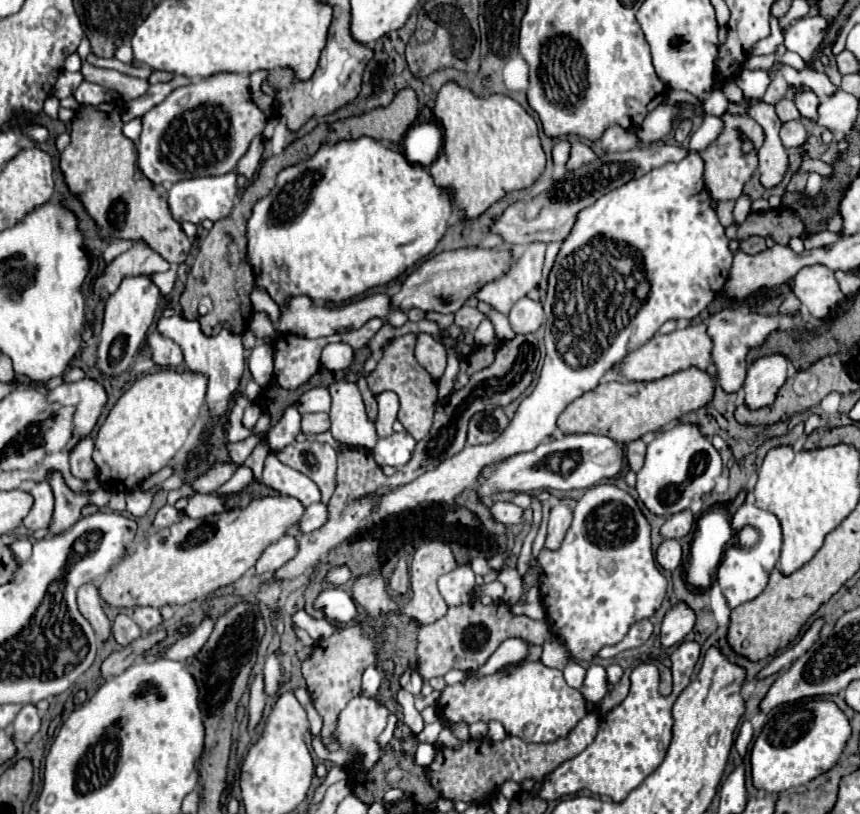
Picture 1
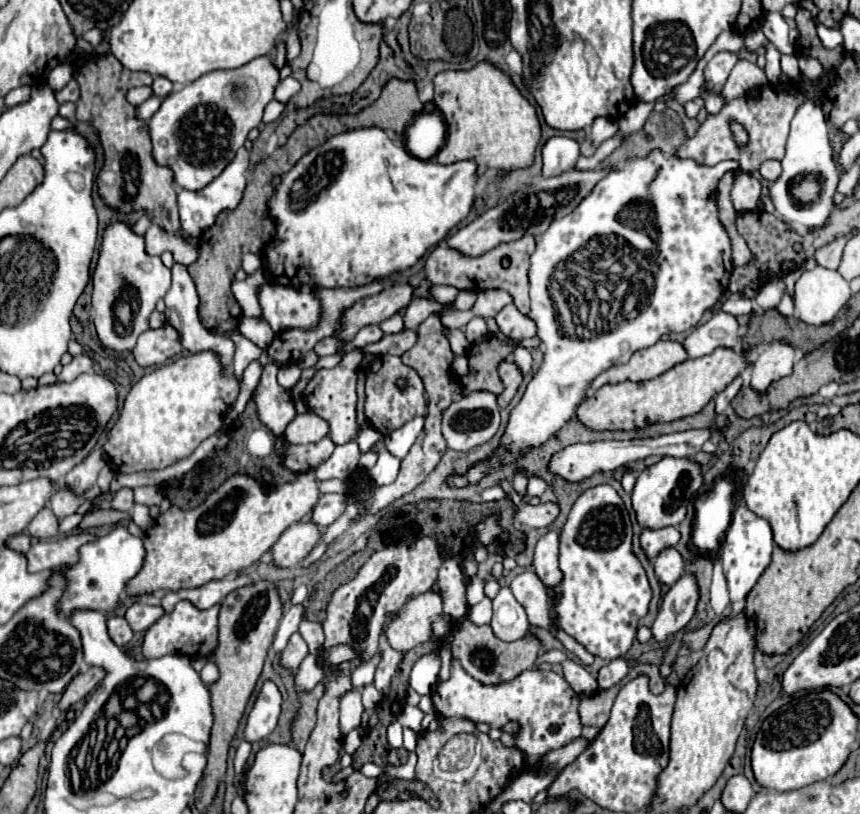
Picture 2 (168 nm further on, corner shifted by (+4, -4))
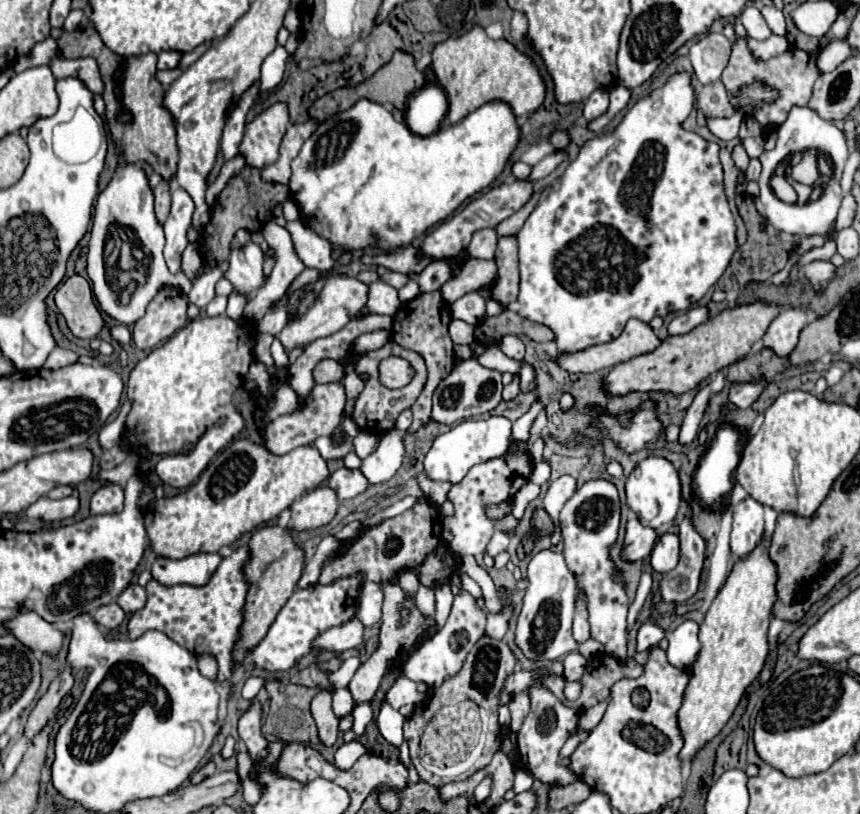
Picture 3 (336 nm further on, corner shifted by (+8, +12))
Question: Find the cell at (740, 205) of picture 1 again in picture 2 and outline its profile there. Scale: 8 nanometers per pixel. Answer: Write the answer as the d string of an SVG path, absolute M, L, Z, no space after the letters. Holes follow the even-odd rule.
M739 174L735 178L733 190L731 190L731 200L737 212L749 212L753 208L751 202L757 202L761 194L761 182L753 178L751 174Z

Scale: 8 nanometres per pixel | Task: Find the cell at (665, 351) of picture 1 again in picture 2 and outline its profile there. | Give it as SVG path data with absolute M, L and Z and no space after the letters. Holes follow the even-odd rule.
M659 340L653 346L649 346L647 350L635 352L631 356L631 360L627 364L621 366L613 366L605 372L601 372L591 388L599 390L605 384L619 384L619 382L645 382L651 378L657 378L659 374L671 370L673 366L685 362L687 350L681 342L673 342L673 340Z

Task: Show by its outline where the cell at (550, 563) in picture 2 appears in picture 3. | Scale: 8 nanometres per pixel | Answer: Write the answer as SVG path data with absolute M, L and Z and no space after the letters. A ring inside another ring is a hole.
M553 548L537 552L529 562L527 582L529 584L525 588L523 608L517 618L517 628L515 628L515 644L519 646L519 650L523 652L527 660L553 662L571 650L578 650L589 661L594 654L604 651L603 645L594 639L578 644L571 636L577 582L575 582L575 576L567 570L561 552Z

